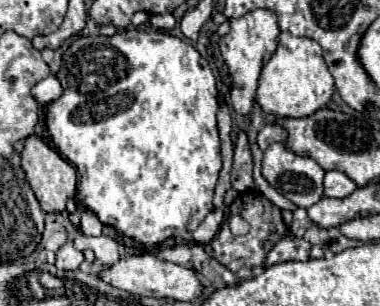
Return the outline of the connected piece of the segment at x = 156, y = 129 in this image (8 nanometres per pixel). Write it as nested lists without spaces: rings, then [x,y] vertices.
[[[132,27],[126,31],[118,31],[112,37],[78,37],[72,41],[72,45],[64,51],[60,71],[56,73],[58,81],[62,83],[64,93],[50,103],[48,113],[46,113],[46,125],[50,131],[50,137],[54,145],[58,147],[60,155],[68,159],[78,175],[78,193],[76,199],[82,203],[86,209],[96,213],[96,217],[104,223],[114,227],[118,233],[132,237],[134,241],[142,245],[162,244],[170,237],[181,236],[182,231],[190,231],[190,225],[200,223],[210,211],[212,211],[212,195],[214,187],[218,181],[218,173],[222,167],[222,157],[220,157],[220,137],[218,137],[218,127],[216,127],[216,113],[218,113],[218,89],[216,89],[216,79],[214,73],[208,65],[208,61],[194,49],[194,45],[186,39],[174,37],[170,33],[158,31],[158,29],[144,29],[144,27]]]

